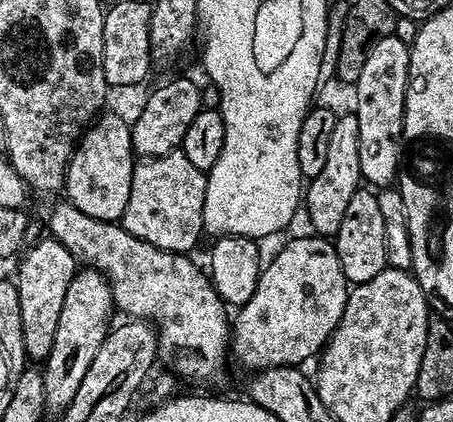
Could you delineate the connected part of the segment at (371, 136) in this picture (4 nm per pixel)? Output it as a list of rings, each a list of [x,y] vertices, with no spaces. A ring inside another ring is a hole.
[[[397,36],[379,39],[367,55],[367,63],[355,86],[357,106],[355,112],[359,123],[359,167],[361,176],[370,186],[389,187],[394,184],[401,167],[403,152],[403,119],[405,96],[409,82],[409,46]]]

